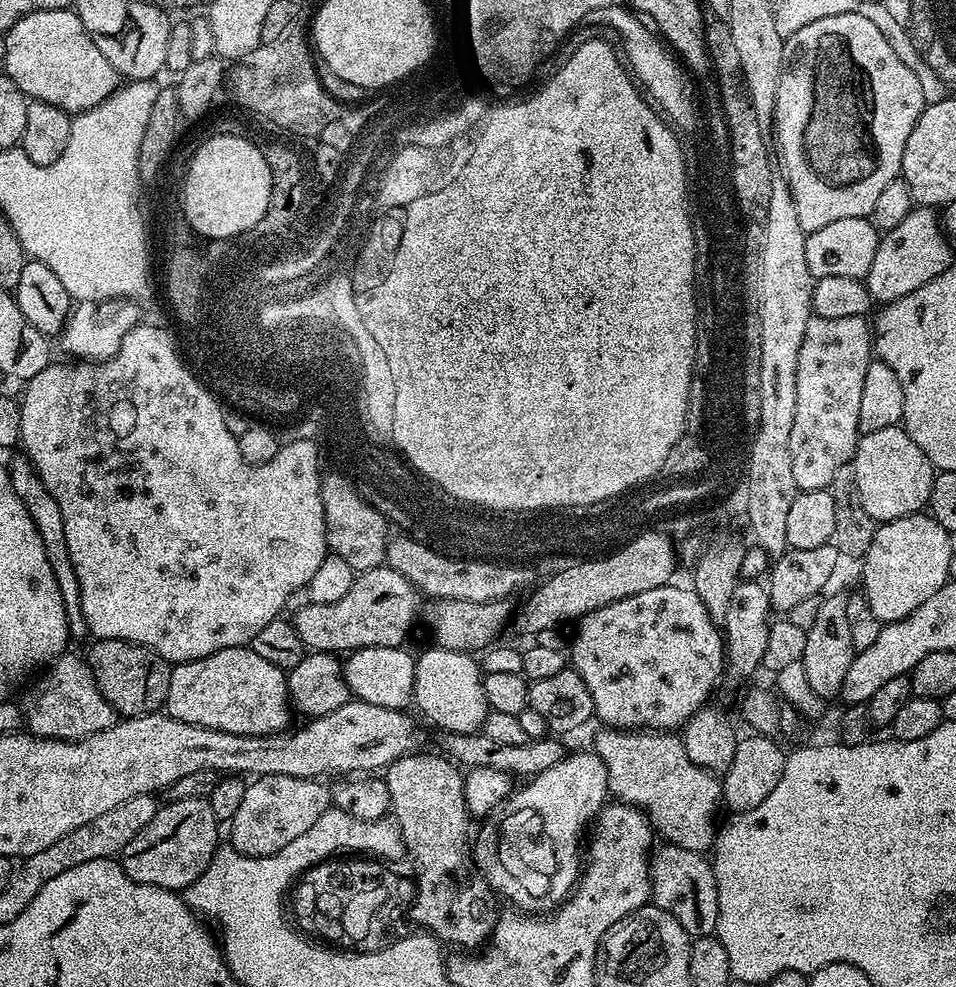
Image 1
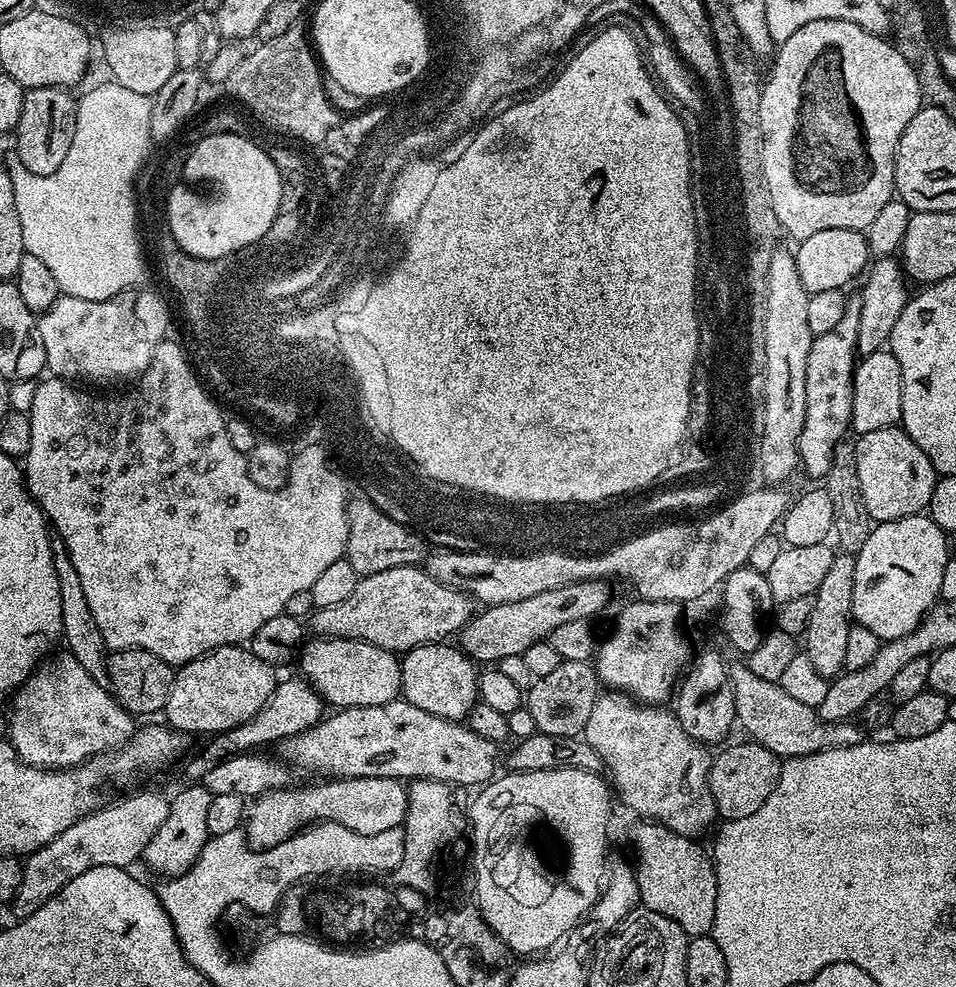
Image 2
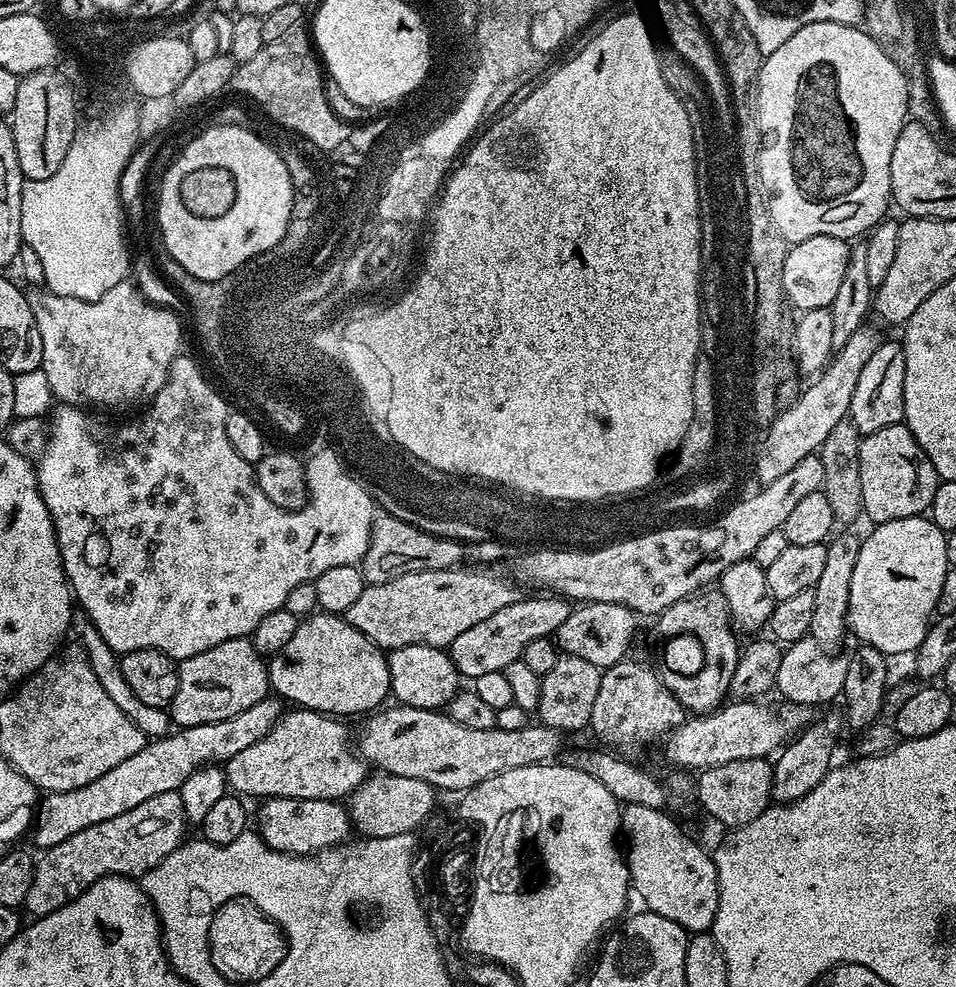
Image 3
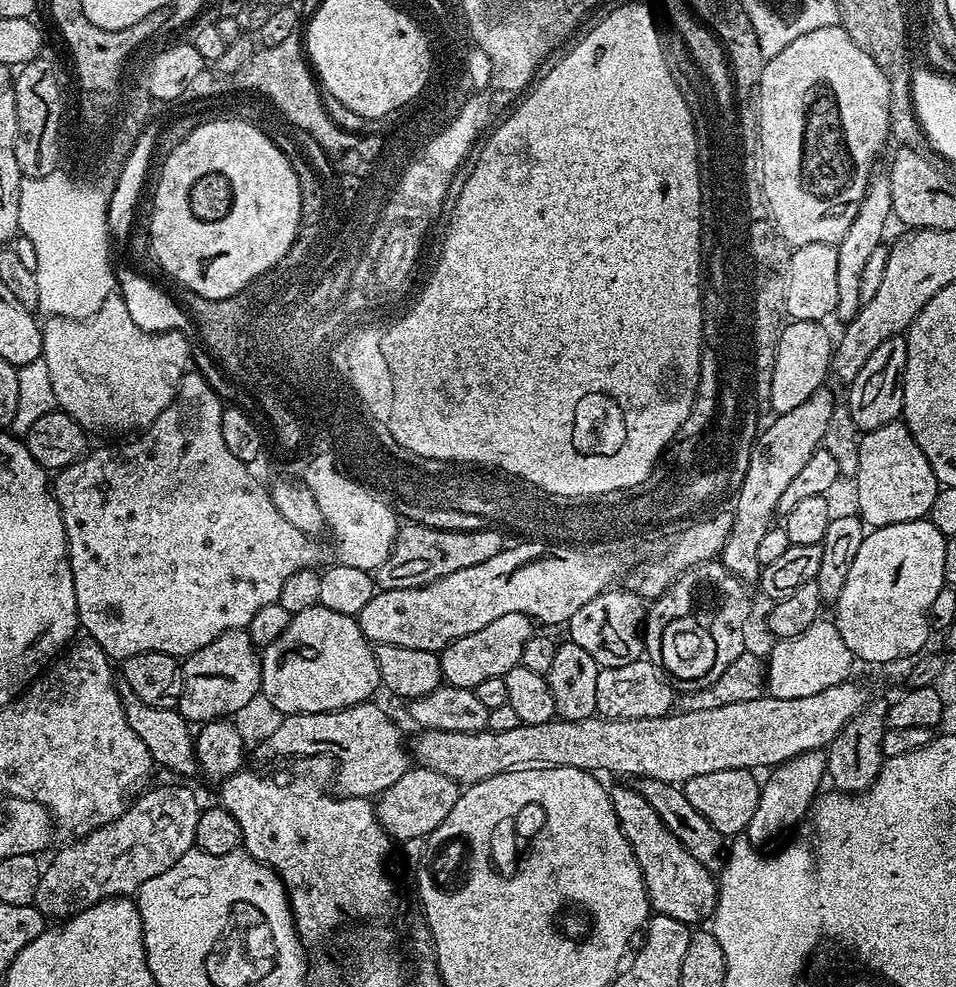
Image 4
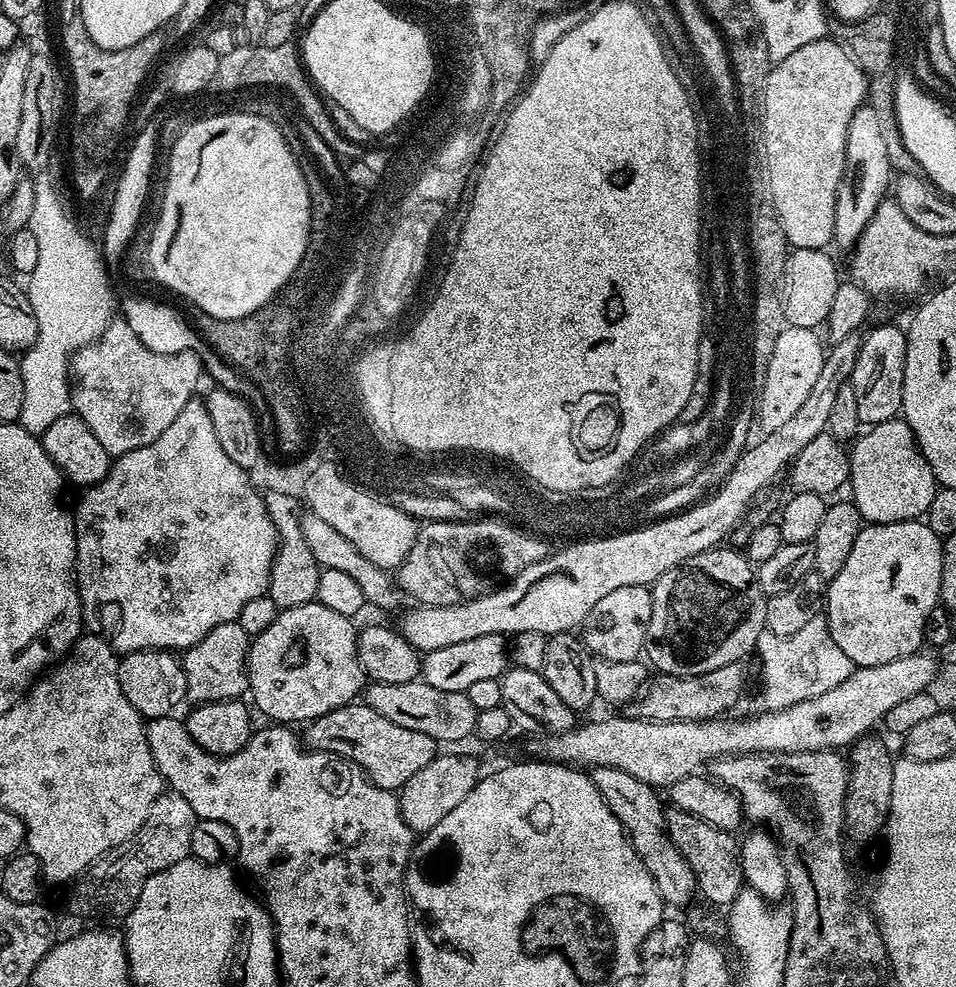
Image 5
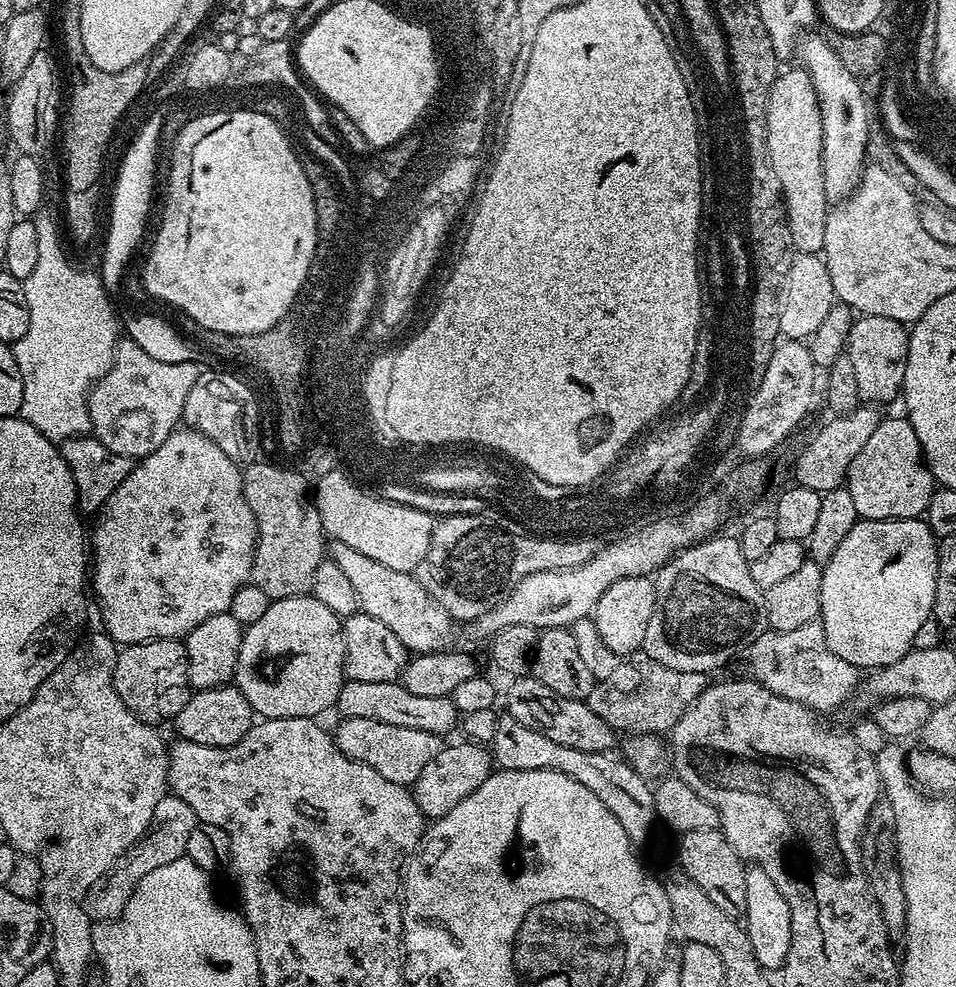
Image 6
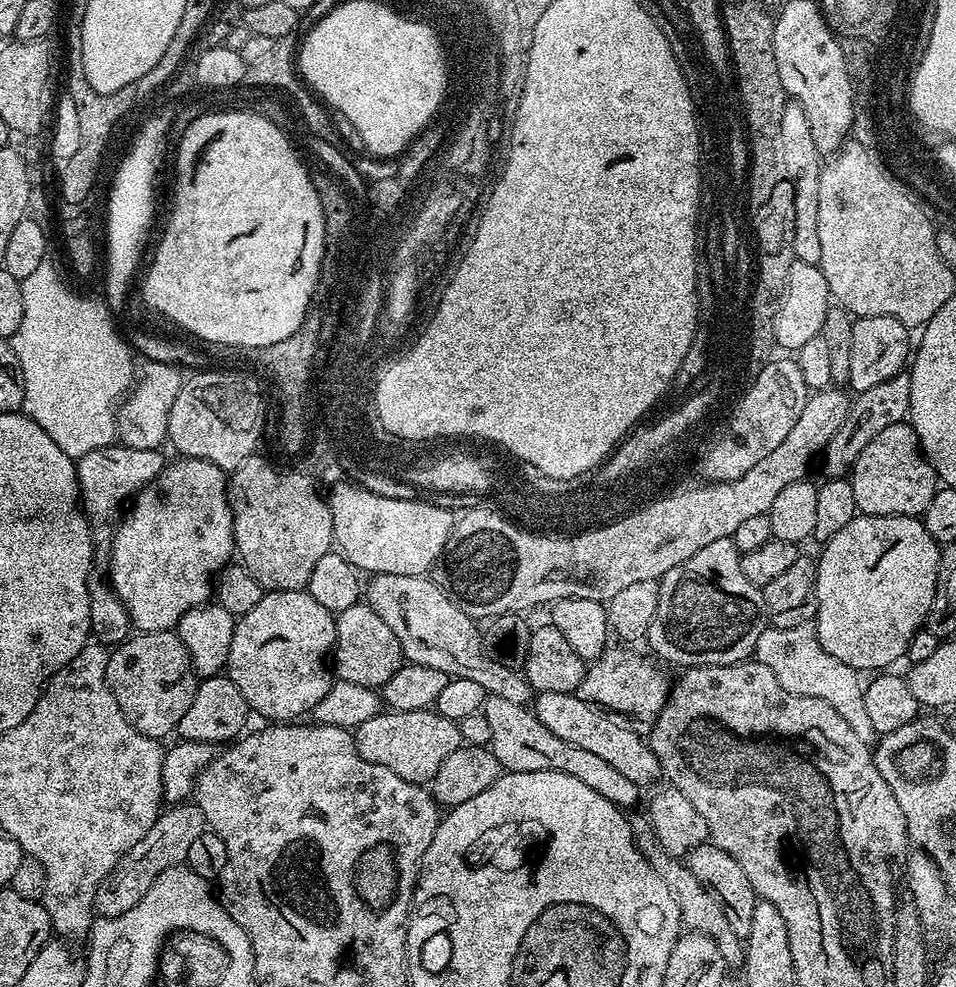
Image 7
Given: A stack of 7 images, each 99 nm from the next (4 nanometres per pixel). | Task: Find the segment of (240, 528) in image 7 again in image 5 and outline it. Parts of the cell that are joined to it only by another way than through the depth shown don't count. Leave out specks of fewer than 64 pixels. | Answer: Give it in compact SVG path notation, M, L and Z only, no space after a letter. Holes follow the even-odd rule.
M267 493L264 496L264 504L274 522L278 537L276 558L272 562L266 595L282 610L311 604L318 594L321 566L314 558L314 554L310 554L310 546L306 546L306 538L302 538L301 513L296 512L296 501L298 500L295 495L286 493Z

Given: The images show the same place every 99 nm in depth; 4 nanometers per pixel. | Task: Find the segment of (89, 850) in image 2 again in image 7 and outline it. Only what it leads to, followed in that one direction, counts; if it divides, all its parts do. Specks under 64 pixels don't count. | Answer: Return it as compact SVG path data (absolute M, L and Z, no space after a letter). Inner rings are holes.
M181 802L168 806L161 811L160 817L150 826L146 838L138 842L119 860L106 874L106 878L96 891L94 912L97 917L121 916L126 914L150 890L150 886L168 868L183 865L190 854L190 845L197 840L198 834L206 831L204 815L199 806L194 802Z

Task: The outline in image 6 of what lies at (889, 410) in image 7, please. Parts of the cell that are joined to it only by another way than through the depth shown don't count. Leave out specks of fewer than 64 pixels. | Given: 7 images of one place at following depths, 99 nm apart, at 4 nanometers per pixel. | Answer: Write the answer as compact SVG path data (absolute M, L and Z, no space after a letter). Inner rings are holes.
M864 402L850 412L837 415L835 417L837 420L822 425L809 438L808 445L801 450L800 457L796 460L795 483L801 488L809 488L821 494L845 487L850 462L858 458L858 450L866 446L870 434L874 434L874 430L878 430L880 425L882 413L876 408L879 407L875 403Z

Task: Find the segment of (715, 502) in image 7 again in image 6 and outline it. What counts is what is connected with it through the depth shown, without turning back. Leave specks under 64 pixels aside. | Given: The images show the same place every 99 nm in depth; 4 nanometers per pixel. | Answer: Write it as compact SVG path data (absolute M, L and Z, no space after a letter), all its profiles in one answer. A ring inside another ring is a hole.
M471 512L470 514L462 514L461 516L449 514L449 516L442 517L441 520L439 517L433 523L430 550L426 550L426 562L421 562L420 564L428 564L430 570L432 570L432 576L436 578L436 584L434 584L436 588L431 588L428 593L451 614L453 621L460 622L460 620L464 620L463 622L471 622L477 620L482 614L494 610L494 606L502 603L524 578L530 578L532 574L538 574L539 572L559 572L562 568L577 568L580 563L584 563L585 560L589 559L589 551L580 550L576 544L579 543L572 538L545 538L543 536L535 536L533 533L521 527L519 523L503 514L489 514L486 512Z

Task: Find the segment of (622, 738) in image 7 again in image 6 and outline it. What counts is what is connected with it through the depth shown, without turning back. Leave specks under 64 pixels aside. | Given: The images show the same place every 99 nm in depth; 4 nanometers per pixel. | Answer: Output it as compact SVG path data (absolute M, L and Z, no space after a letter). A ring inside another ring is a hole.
M529 674L511 681L508 688L507 715L513 716L522 726L530 726L530 730L538 730L538 734L546 734L550 742L562 742L562 746L574 746L574 750L590 750L591 752L611 752L617 746L618 733L611 728L588 703L574 698L562 698L554 690L542 686Z

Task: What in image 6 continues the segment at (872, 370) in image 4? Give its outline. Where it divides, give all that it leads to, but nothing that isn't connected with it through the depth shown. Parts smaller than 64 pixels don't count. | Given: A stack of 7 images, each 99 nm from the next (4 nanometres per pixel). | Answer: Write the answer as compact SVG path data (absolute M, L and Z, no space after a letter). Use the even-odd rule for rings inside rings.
M860 316L853 319L846 354L854 365L854 379L858 381L861 401L881 402L901 395L908 361L908 334L909 329L894 322L894 318Z

